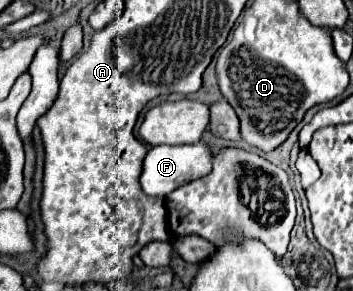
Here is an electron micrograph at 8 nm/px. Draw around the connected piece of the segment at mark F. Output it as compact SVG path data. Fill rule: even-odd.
M202 140L184 146L154 146L148 150L144 158L144 172L140 176L140 184L148 196L166 196L172 190L180 188L182 184L206 176L210 170L212 170L212 152Z

